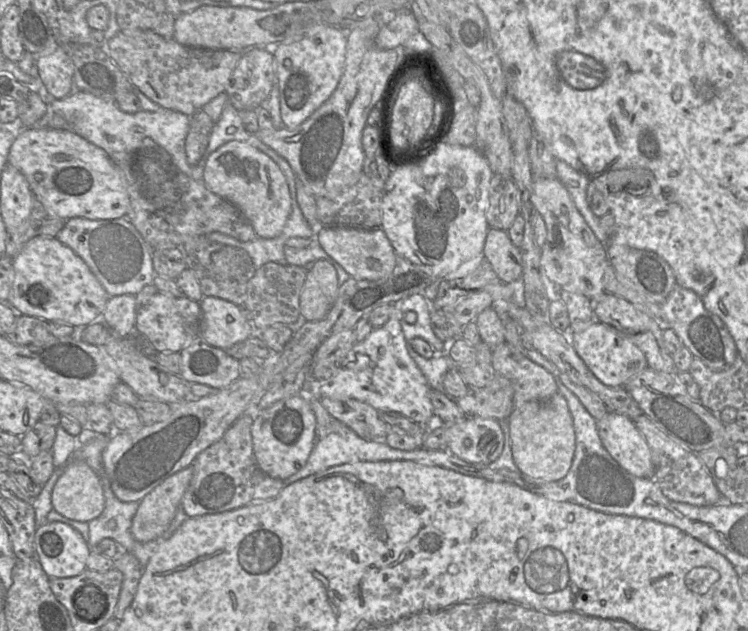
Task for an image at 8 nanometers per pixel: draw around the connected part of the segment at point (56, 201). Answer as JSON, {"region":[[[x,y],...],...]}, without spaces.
{"region":[[[22,128],[10,148],[8,164],[26,177],[35,199],[64,220],[74,217],[117,219],[128,213],[130,198],[119,168],[105,150],[69,128]]]}

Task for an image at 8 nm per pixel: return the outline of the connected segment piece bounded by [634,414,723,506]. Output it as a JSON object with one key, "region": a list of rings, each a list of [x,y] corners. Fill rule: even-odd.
{"region":[[[644,414],[636,418],[634,424],[650,448],[655,469],[654,481],[668,499],[694,506],[713,506],[723,501],[709,470],[697,454],[677,444]]]}

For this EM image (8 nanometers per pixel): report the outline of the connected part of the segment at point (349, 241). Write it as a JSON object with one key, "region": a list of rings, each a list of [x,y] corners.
{"region":[[[318,226],[315,242],[336,261],[351,278],[377,281],[387,279],[396,263],[396,252],[381,228],[362,229],[345,226]]]}

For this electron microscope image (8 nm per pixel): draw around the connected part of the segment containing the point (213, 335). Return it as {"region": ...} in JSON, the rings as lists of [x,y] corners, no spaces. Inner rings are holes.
{"region":[[[204,296],[199,303],[200,336],[210,346],[225,349],[256,332],[234,303],[213,296]]]}

